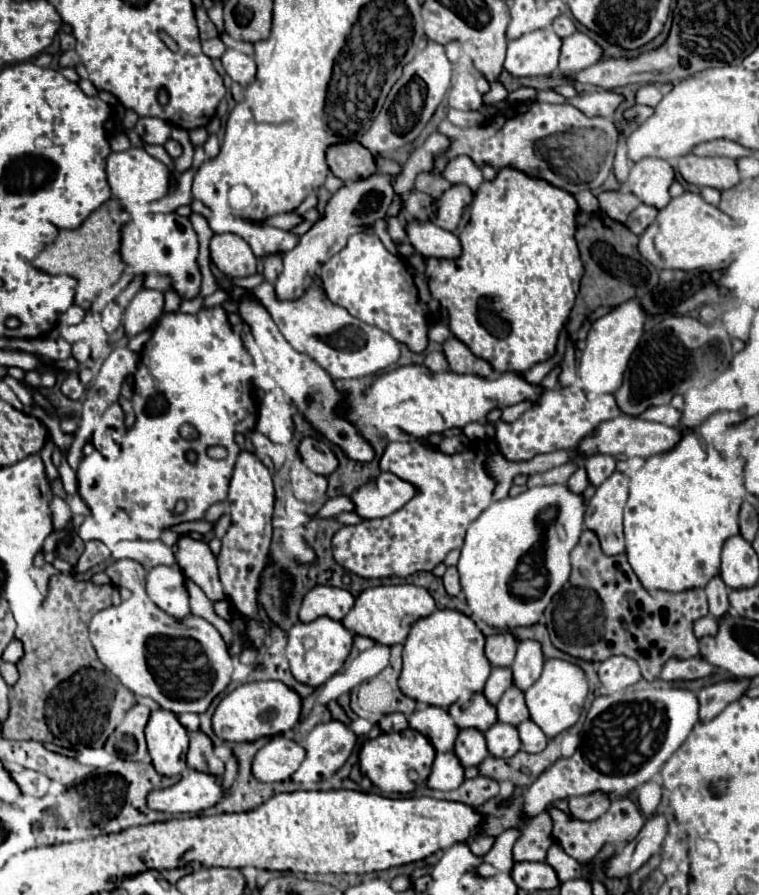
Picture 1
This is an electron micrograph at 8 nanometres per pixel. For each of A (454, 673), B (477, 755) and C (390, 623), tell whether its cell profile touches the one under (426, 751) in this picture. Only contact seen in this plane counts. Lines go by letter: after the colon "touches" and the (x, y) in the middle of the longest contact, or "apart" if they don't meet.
A: apart
B: apart
C: apart

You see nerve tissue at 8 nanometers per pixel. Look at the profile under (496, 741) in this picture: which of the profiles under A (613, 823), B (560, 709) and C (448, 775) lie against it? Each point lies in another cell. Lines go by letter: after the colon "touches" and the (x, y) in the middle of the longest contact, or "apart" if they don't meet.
A: apart
B: apart
C: apart

